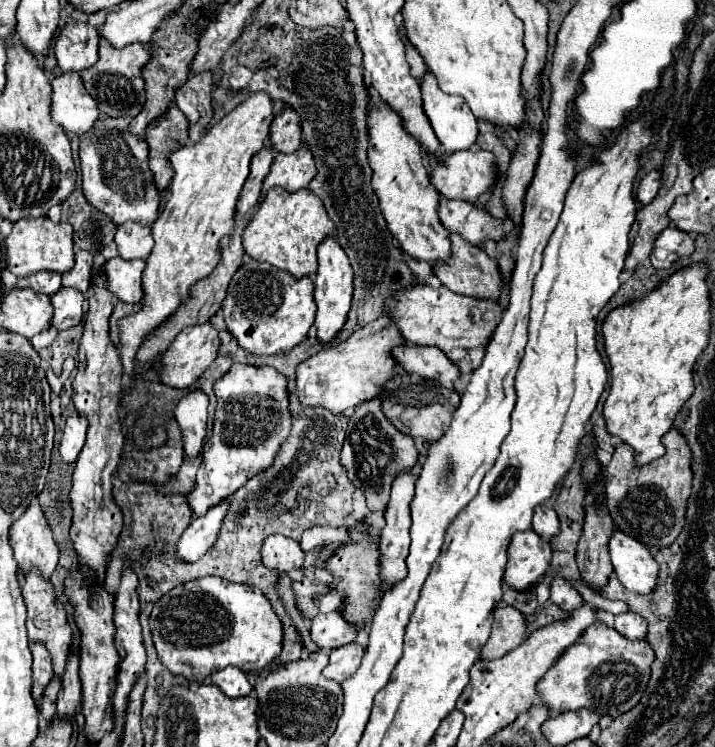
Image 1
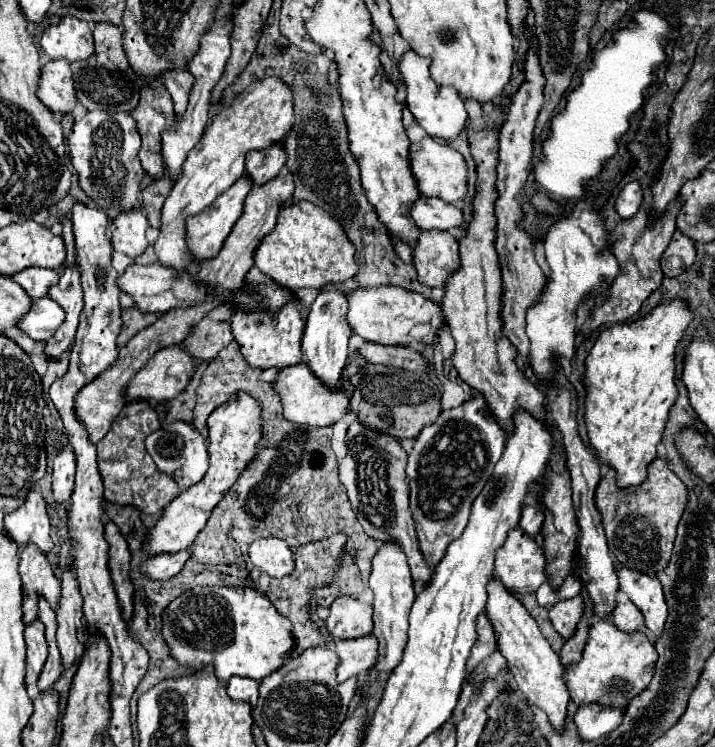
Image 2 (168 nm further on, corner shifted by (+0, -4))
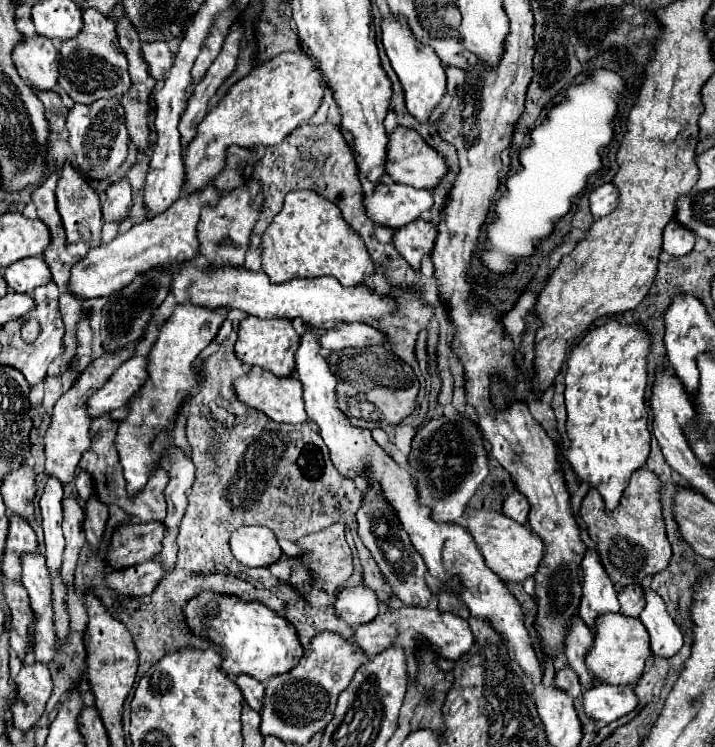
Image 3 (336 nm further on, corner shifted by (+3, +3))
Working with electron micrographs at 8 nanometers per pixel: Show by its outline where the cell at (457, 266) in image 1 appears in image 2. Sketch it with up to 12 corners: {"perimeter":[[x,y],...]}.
{"perimeter":[[420,234],[414,248],[418,280],[446,288],[458,270],[460,250],[452,234]]}

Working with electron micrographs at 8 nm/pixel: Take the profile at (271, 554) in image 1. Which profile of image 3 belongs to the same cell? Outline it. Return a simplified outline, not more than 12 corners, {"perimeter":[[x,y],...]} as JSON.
{"perimeter":[[261,525],[231,533],[233,557],[269,567],[281,557],[275,533]]}

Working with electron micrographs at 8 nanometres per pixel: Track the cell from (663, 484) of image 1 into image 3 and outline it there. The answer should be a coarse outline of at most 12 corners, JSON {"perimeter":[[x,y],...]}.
{"perimeter":[[639,469],[615,511],[597,489],[579,517],[615,585],[663,571],[661,481]]}

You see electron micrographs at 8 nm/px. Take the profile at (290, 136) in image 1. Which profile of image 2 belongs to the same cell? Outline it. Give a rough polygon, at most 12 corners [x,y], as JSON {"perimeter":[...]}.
{"perimeter":[[284,144],[250,152],[246,174],[254,184],[278,176],[286,164]]}

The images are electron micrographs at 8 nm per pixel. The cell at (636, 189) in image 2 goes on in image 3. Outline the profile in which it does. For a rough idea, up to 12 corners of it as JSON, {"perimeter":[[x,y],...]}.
{"perimeter":[[611,183],[589,195],[593,219],[609,215],[619,203]]}

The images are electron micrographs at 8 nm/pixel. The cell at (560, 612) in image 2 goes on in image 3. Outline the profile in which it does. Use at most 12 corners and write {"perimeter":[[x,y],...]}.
{"perimeter":[[575,617],[567,635],[567,661],[583,689],[595,685],[585,667],[593,631]]}

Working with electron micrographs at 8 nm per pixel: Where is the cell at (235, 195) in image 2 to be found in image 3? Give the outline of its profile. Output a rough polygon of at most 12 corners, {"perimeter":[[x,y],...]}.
{"perimeter":[[211,185],[99,245],[69,293],[107,297],[153,265],[191,261]]}

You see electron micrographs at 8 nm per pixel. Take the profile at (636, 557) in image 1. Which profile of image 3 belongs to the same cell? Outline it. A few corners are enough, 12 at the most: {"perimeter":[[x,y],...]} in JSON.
{"perimeter":[[645,589],[639,619],[651,635],[651,655],[673,657],[683,635],[665,601]]}

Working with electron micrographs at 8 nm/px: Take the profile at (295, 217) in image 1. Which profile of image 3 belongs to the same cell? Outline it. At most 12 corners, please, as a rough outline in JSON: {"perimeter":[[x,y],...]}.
{"perimeter":[[291,191],[261,237],[271,283],[375,265],[331,201]]}

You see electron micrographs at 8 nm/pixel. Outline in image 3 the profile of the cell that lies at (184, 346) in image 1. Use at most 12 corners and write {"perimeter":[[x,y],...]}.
{"perimeter":[[131,357],[87,401],[89,417],[127,405],[145,383],[147,357]]}

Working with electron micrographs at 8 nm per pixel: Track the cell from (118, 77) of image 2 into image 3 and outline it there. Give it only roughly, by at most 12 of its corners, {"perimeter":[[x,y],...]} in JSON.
{"perimeter":[[83,11],[57,83],[75,103],[131,87],[115,25]]}

